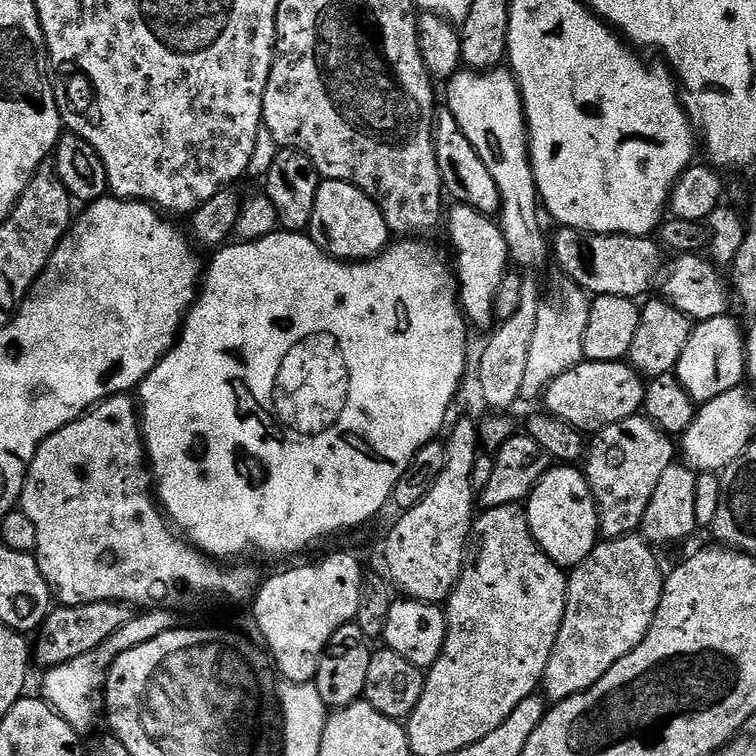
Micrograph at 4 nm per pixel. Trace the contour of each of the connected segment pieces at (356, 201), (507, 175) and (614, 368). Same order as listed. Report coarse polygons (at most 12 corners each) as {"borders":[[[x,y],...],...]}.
{"borders":[[[321,179],[307,231],[334,260],[379,256],[382,210],[358,186]],[[461,70],[447,111],[500,191],[508,259],[550,260],[511,71]],[[619,360],[551,377],[543,407],[595,434],[643,409],[646,380]]]}

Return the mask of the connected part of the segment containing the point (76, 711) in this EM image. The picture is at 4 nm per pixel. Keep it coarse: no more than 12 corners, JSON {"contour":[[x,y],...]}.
{"contour":[[144,610],[98,650],[43,673],[43,699],[74,731],[105,715],[104,687],[126,650],[177,627]]}

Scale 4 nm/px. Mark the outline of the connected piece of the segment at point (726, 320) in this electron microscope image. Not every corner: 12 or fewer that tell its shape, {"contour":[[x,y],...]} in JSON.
{"contour":[[699,321],[674,374],[694,401],[745,383],[745,333]]}

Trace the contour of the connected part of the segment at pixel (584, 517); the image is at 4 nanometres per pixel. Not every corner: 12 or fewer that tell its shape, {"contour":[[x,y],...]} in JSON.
{"contour":[[576,466],[526,501],[536,545],[565,570],[595,550],[600,510]]}

